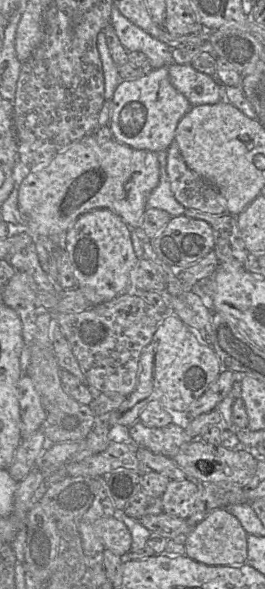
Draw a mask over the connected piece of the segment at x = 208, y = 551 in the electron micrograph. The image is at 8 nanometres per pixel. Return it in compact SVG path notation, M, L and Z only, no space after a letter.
M219 508L193 527L184 544L185 555L210 566L241 566L247 562L247 537L239 520L227 508Z

